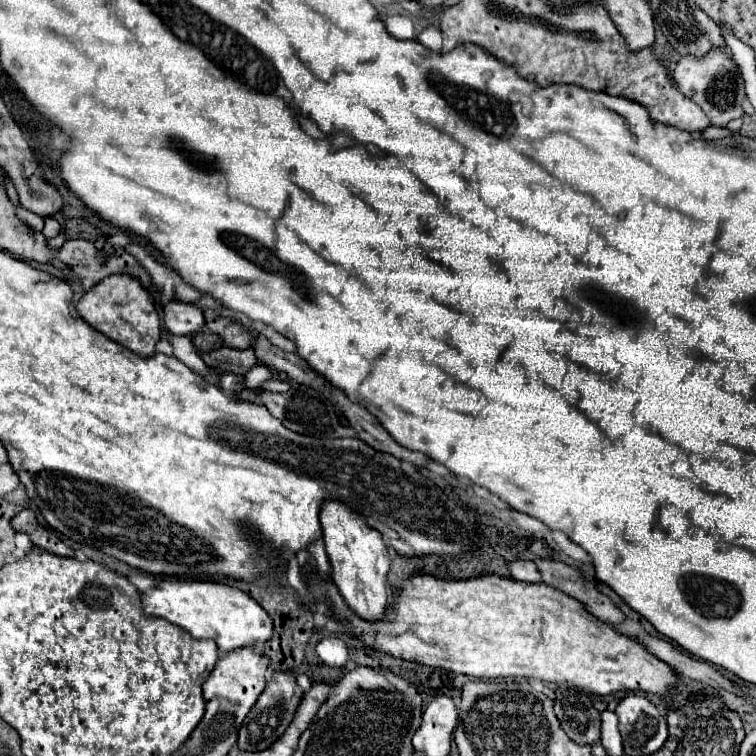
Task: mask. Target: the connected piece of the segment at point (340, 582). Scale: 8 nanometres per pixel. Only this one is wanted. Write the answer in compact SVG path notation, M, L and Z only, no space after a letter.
M325 500L321 504L319 522L335 586L343 594L349 608L357 612L357 616L361 616L363 620L377 620L379 616L383 616L387 608L385 580L391 564L383 536L377 530L373 530L365 522L365 518L357 514L351 506L345 506L345 502L337 500Z

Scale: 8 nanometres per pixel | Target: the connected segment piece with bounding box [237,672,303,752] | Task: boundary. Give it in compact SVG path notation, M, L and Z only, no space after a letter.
M275 672L273 678L267 682L265 690L261 692L261 696L257 698L257 702L253 704L253 708L249 710L249 716L243 720L243 724L239 728L237 746L247 752L259 752L259 750L269 748L277 738L281 738L281 734L291 724L293 714L301 702L301 696L303 696L303 690L297 686L293 674Z

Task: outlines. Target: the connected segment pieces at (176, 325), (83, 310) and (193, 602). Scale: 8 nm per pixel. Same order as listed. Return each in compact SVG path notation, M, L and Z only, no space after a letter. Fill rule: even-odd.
M171 300L163 306L163 326L175 336L191 336L205 326L205 318L195 304Z
M125 274L103 278L89 292L83 294L83 298L77 304L77 312L89 326L99 330L113 342L125 348L129 346L129 350L137 356L155 354L155 344L161 338L161 318L155 310L151 294L139 284L137 278Z
M161 580L155 588L141 592L141 608L147 616L165 618L167 622L187 630L193 638L215 640L221 652L263 644L273 634L271 618L251 596L235 586L221 582Z

